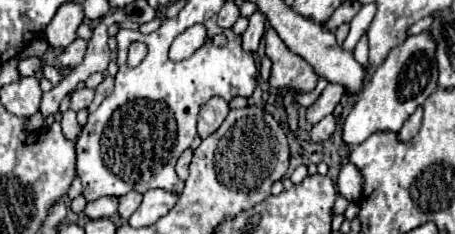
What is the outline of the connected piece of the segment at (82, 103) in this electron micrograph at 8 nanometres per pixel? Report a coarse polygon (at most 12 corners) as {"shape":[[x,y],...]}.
{"shape":[[78,88],[70,94],[70,108],[86,108],[94,90]]}

